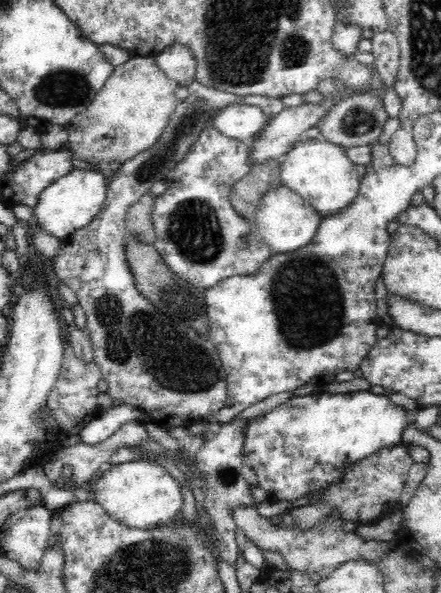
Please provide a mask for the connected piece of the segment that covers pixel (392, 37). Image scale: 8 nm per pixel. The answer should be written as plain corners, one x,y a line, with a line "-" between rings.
390,30
376,32
371,36
372,56
378,68
378,75
382,79
384,87
392,88
398,78
398,70
400,70
400,46
396,35

